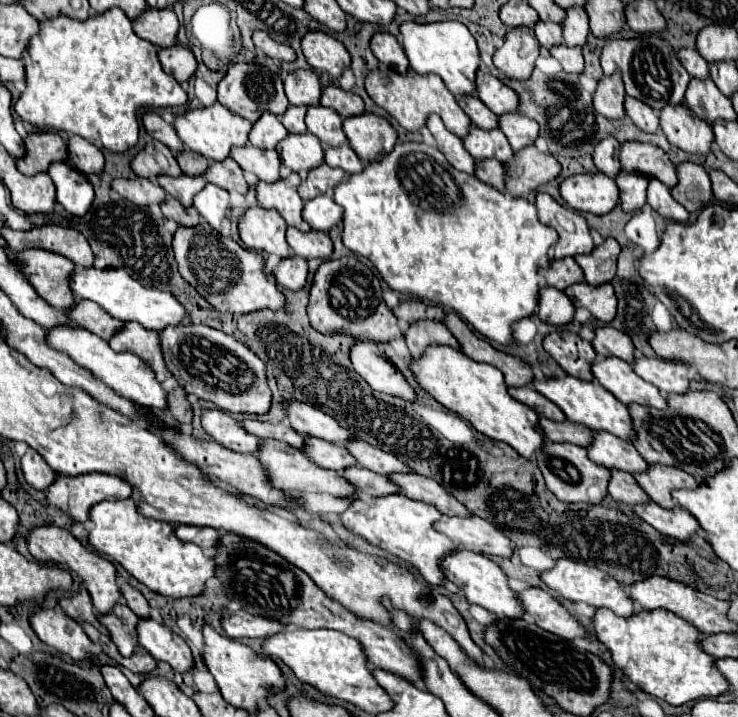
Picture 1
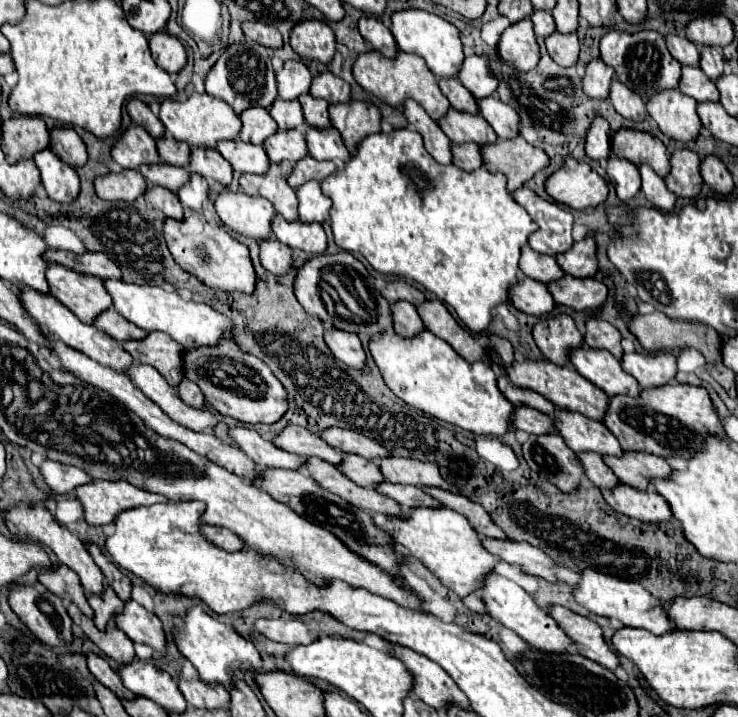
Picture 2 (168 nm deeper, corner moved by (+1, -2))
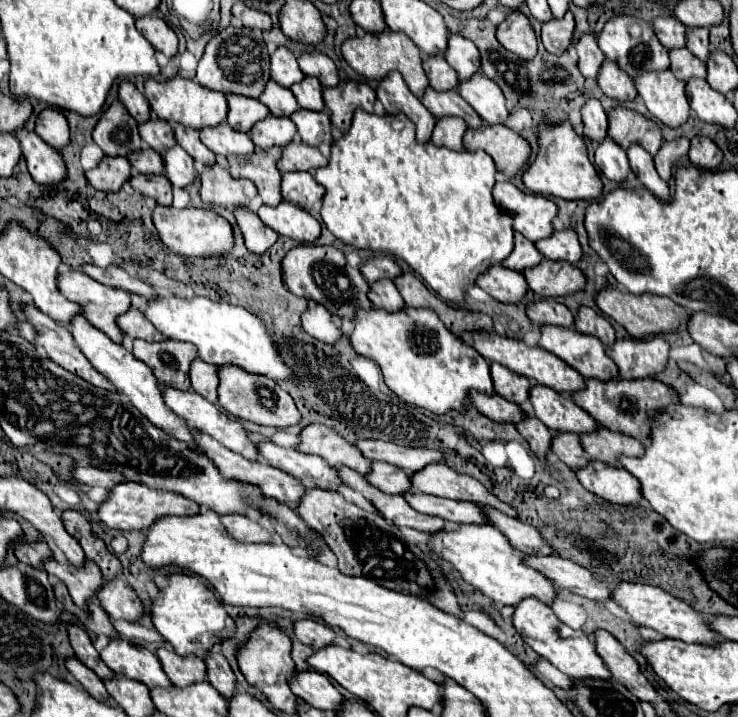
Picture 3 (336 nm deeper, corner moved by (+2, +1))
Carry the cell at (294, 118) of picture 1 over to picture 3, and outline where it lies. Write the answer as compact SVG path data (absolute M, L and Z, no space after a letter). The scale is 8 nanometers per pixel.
M268 80L264 92L258 98L262 104L268 106L270 114L274 116L290 116L292 112L298 110L298 102L290 88L284 88L280 84L274 84L274 80Z

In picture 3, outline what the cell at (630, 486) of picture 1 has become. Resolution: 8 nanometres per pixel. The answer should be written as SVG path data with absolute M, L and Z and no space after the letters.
M554 432L552 452L570 468L582 468L588 464L588 458L580 446L578 436L568 436L568 432Z

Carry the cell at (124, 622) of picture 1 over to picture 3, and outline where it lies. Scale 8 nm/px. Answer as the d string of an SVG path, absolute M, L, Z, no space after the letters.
M46 558L44 570L68 586L68 592L70 592L74 604L80 608L84 608L86 600L90 596L94 596L96 590L102 586L100 568L92 560L86 560L84 566L76 568L72 564L60 564L54 558Z

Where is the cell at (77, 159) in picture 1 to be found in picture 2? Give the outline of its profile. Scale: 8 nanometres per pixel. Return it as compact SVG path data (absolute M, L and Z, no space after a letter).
M53 129L51 151L71 167L81 167L89 159L83 139L73 129Z

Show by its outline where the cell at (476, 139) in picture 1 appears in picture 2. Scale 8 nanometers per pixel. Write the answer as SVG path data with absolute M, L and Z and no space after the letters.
M451 109L441 121L439 127L453 143L477 143L477 145L489 145L497 143L497 135L493 135L493 127L481 119L481 115L469 115Z

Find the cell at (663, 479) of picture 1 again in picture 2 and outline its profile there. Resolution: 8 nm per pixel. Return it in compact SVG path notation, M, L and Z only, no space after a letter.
M623 453L623 457L603 457L605 463L613 469L613 473L621 479L621 483L627 483L631 487L637 487L639 491L647 489L651 483L649 479L663 479L673 473L671 465L657 455L649 453Z

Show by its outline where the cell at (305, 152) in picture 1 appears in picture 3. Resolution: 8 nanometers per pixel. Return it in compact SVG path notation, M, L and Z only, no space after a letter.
M270 114L250 128L252 142L262 150L272 146L286 146L288 142L294 140L294 136L296 136L296 126L286 116Z

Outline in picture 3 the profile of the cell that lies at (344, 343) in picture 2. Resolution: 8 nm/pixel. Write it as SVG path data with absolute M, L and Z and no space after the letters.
M314 300L308 302L308 308L306 312L302 314L302 328L318 338L320 342L326 342L326 344L334 344L342 332L340 332L340 318L330 314L324 304L316 304Z

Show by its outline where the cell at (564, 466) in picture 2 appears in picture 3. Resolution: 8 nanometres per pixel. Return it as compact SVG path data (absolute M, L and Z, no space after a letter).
M526 414L526 420L518 422L516 430L528 440L532 452L540 460L546 460L546 456L550 452L550 440L552 440L550 430L540 420L536 420L536 416L532 416L532 414Z

